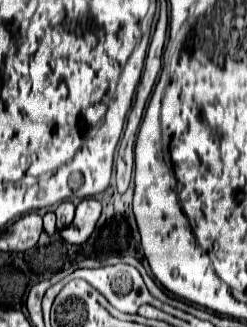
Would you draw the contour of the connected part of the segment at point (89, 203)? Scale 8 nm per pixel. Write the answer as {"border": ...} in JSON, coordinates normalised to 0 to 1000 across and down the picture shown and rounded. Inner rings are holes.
{"border":[[[340,606],[308,630],[308,661],[275,697],[243,703],[243,722],[283,746],[340,746],[372,716],[389,673],[405,667],[405,618],[381,606]]]}

